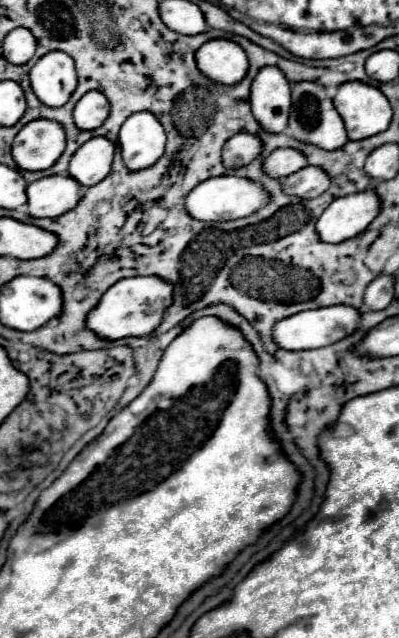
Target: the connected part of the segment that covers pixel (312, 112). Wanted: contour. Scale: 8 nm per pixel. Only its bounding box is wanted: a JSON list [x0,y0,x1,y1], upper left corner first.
[289,82,349,150]

